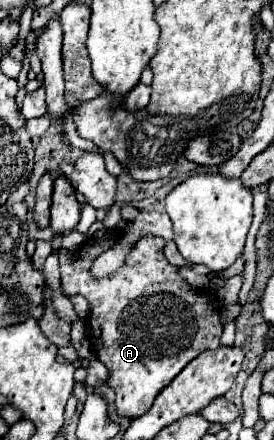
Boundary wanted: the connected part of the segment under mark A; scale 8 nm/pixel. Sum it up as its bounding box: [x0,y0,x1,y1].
[59,236,221,418]

